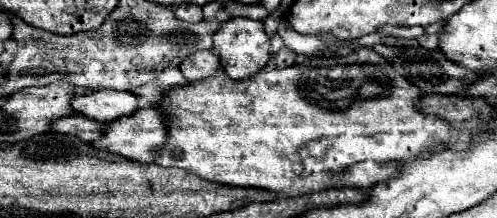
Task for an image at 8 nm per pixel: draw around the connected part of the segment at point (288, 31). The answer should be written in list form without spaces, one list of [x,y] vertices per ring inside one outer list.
[[[281,19],[281,21],[279,21],[277,33],[281,35],[281,39],[283,39],[285,47],[293,49],[295,53],[311,55],[311,53],[315,53],[317,49],[325,47],[325,43],[323,43],[321,39],[313,37],[313,35],[299,35],[299,33],[295,33],[295,31],[293,31],[293,27],[289,25],[289,21],[285,21],[285,19]]]

